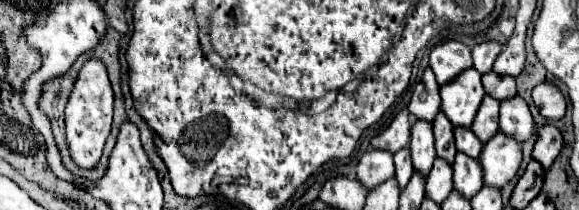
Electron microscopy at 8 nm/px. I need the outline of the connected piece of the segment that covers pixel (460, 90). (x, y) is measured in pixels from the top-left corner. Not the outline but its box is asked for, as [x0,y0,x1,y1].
[441,68,485,128]

